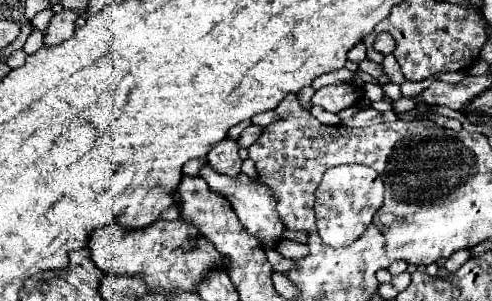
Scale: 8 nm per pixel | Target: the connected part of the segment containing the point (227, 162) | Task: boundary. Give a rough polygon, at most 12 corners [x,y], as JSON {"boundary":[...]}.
{"boundary":[[221,140],[207,152],[207,162],[227,176],[241,172],[239,146]]}

